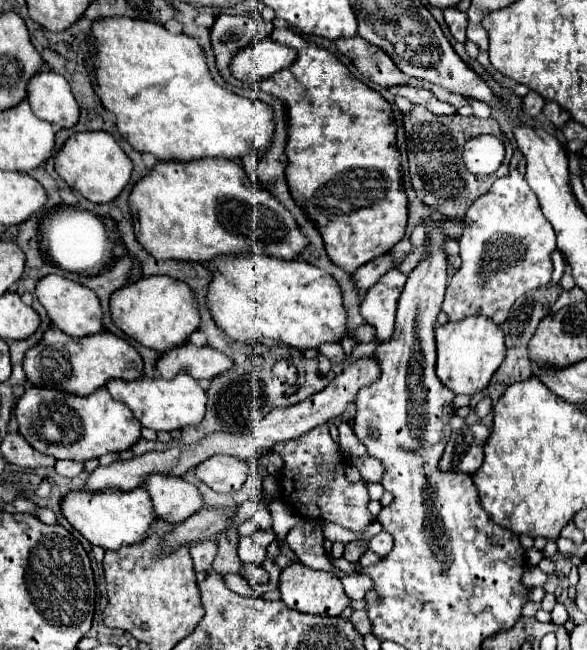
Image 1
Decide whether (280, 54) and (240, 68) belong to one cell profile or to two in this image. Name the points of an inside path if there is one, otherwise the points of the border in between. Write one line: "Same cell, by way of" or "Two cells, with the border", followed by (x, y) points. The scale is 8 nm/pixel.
Same cell, by way of (262, 68)

